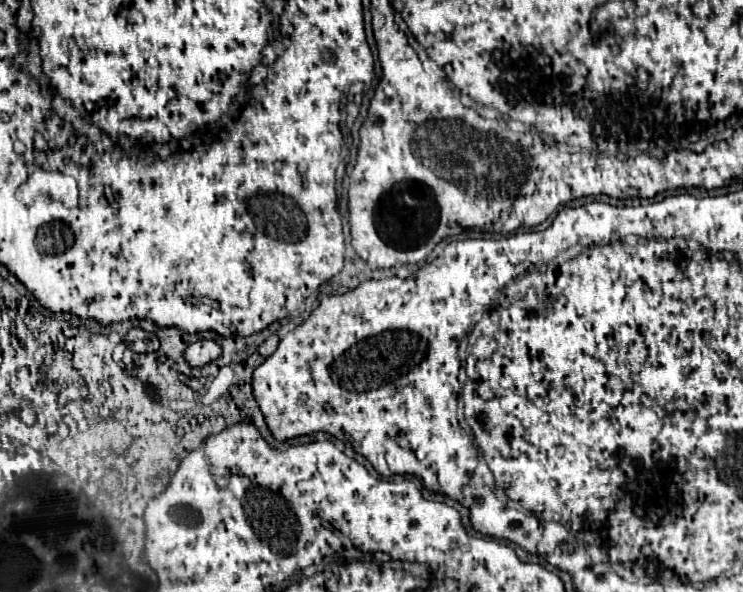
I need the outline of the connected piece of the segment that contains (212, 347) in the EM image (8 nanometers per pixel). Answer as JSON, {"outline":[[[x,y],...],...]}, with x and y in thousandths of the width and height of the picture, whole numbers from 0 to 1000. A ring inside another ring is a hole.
{"outline":[[[265,574],[260,581],[254,581],[254,588],[249,591],[249,608],[254,618],[260,622],[271,622],[287,608],[292,608],[297,598],[297,584],[287,574]]]}

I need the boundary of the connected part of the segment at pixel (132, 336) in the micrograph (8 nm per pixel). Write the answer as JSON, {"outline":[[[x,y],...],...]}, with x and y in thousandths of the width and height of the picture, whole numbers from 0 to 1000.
{"outline":[[[176,554],[168,568],[168,581],[179,595],[209,595],[214,588],[214,574],[206,561],[195,561],[192,554]]]}

